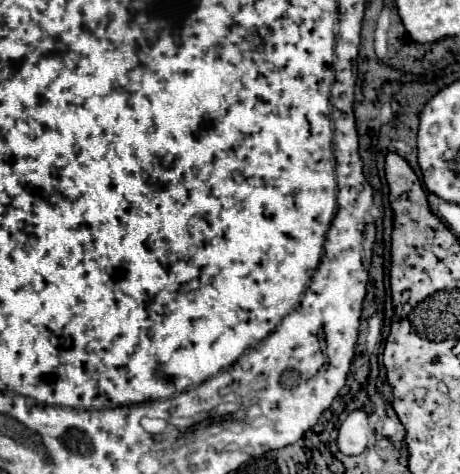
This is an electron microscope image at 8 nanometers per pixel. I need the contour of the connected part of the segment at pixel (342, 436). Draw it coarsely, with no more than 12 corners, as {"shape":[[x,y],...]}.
{"shape":[[354,410],[338,428],[338,448],[358,456],[368,448],[374,426]]}

